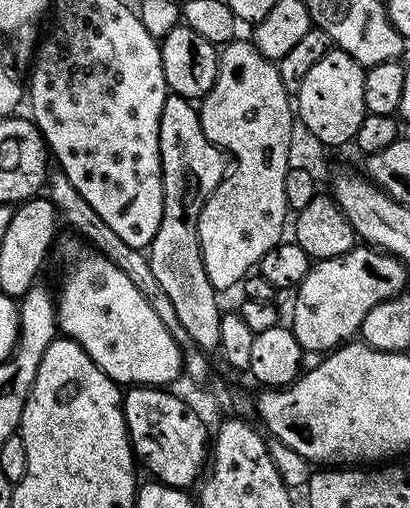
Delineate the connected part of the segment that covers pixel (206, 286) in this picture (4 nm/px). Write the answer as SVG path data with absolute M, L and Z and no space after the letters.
M174 94L168 95L161 112L158 149L161 150L163 206L161 225L147 252L150 270L171 301L185 332L198 348L211 354L219 347L223 312L219 308L220 293L209 282L203 265L199 219L205 202L209 202L223 177L228 175L229 160L223 149L205 138L198 109Z

